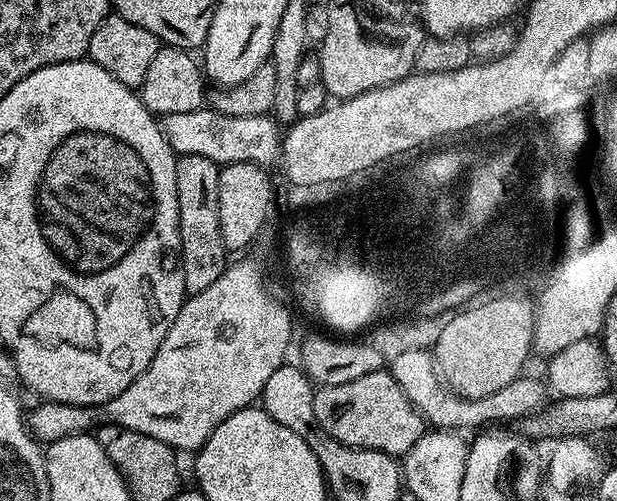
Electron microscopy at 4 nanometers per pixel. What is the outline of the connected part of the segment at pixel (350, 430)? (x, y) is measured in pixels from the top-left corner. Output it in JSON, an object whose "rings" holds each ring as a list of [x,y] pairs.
{"rings":[[[385,368],[367,372],[359,380],[347,380],[347,384],[320,387],[314,396],[314,417],[320,428],[343,446],[378,450],[392,456],[411,452],[427,432],[425,419]]]}

